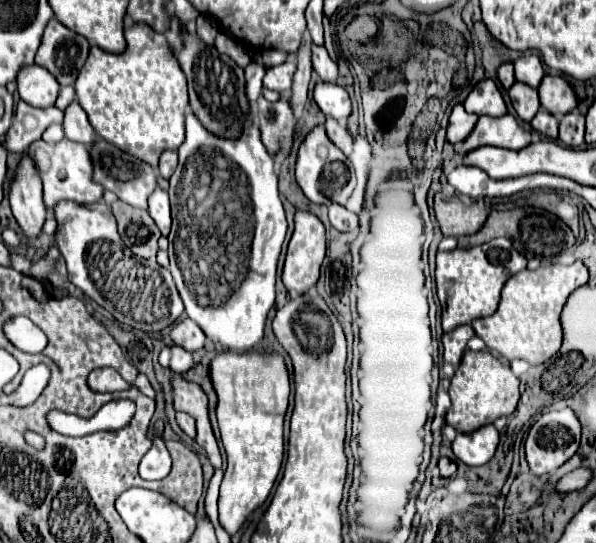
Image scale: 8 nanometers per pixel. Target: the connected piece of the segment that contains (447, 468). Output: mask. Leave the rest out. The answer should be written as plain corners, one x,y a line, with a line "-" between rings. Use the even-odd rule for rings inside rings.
440,457
438,461
438,468
440,475
443,478
448,478
455,474
455,472
457,471
457,464
447,457

